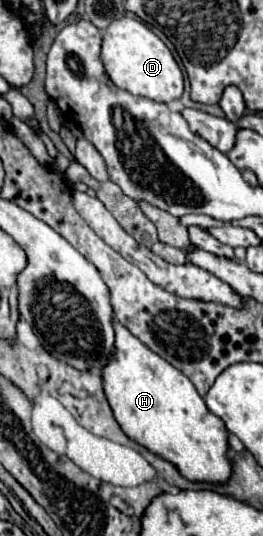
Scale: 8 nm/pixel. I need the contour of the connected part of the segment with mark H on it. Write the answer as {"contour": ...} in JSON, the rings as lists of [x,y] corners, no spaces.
{"contour":[[[113,321],[113,327],[115,355],[113,363],[103,371],[103,387],[125,435],[173,463],[189,481],[227,483],[229,475],[233,475],[233,461],[229,457],[229,431],[225,423],[209,413],[203,397],[181,371],[145,347],[119,321]]]}

